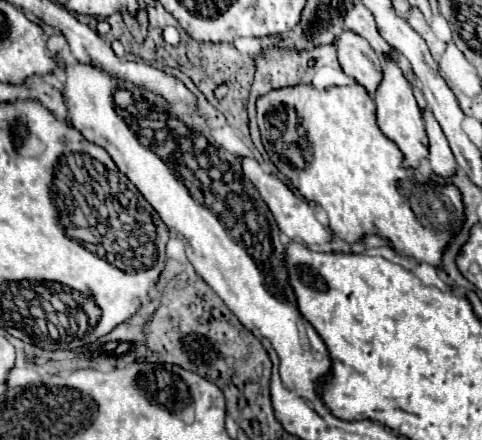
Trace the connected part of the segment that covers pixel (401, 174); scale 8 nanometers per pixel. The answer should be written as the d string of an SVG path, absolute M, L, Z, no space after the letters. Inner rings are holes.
M294 84L294 86L274 88L268 94L258 96L256 118L258 118L262 143L266 152L270 154L272 162L278 166L282 174L286 174L292 180L292 184L300 190L300 194L306 200L318 202L326 210L328 224L334 236L338 236L340 240L348 244L354 244L354 242L360 242L360 236L378 234L378 236L388 238L396 252L406 254L418 262L428 262L436 268L440 266L442 250L450 234L458 232L464 222L464 208L462 208L460 192L452 184L442 186L436 182L422 182L420 172L404 172L404 168L400 168L400 148L396 148L396 144L392 144L380 132L376 124L374 100L368 96L368 92L364 92L360 84L332 86L324 90L318 90L312 84ZM280 106L294 106L300 118L300 124L306 130L306 138L312 146L312 162L308 162L304 168L276 162L276 152L272 150L272 144L270 144L268 118L270 118L270 112Z

